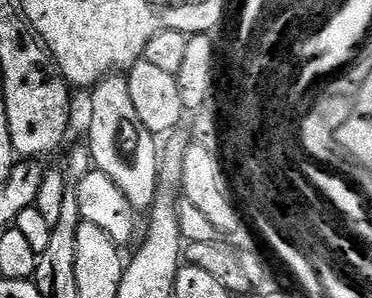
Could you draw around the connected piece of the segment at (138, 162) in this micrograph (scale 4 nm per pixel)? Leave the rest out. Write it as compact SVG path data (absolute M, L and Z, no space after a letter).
M124 75L103 77L91 86L92 114L88 117L88 141L86 148L92 154L93 166L105 173L122 195L128 197L133 207L151 206L158 192L158 145L153 134L138 121L138 111L130 99L128 78Z

